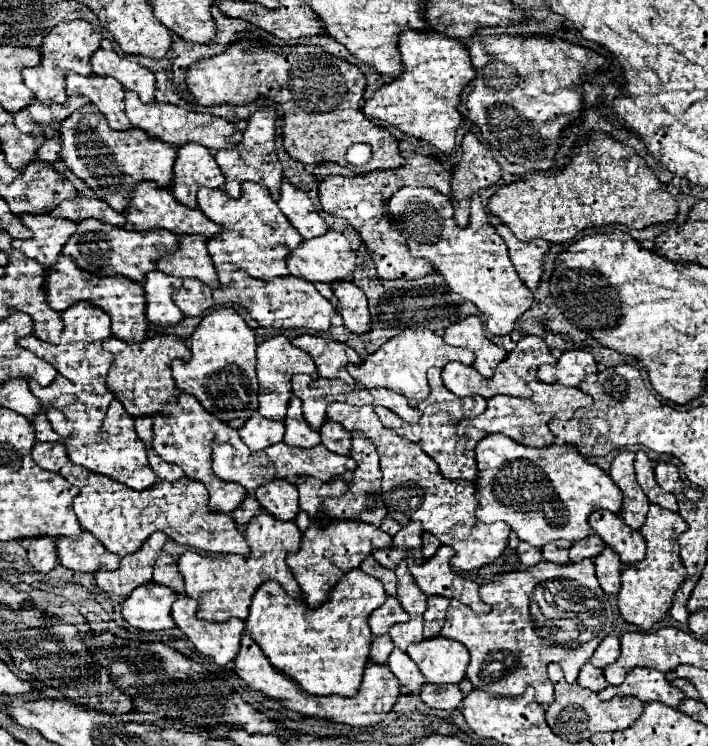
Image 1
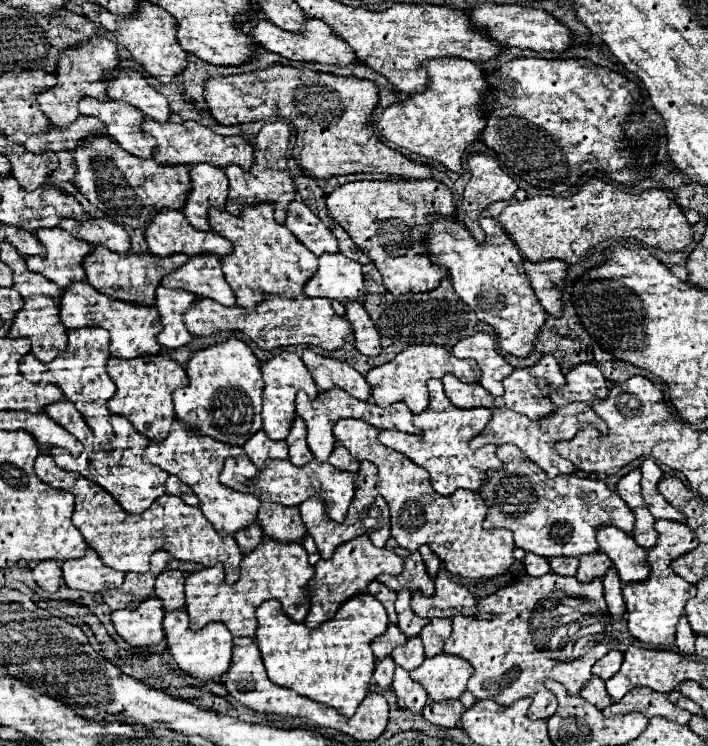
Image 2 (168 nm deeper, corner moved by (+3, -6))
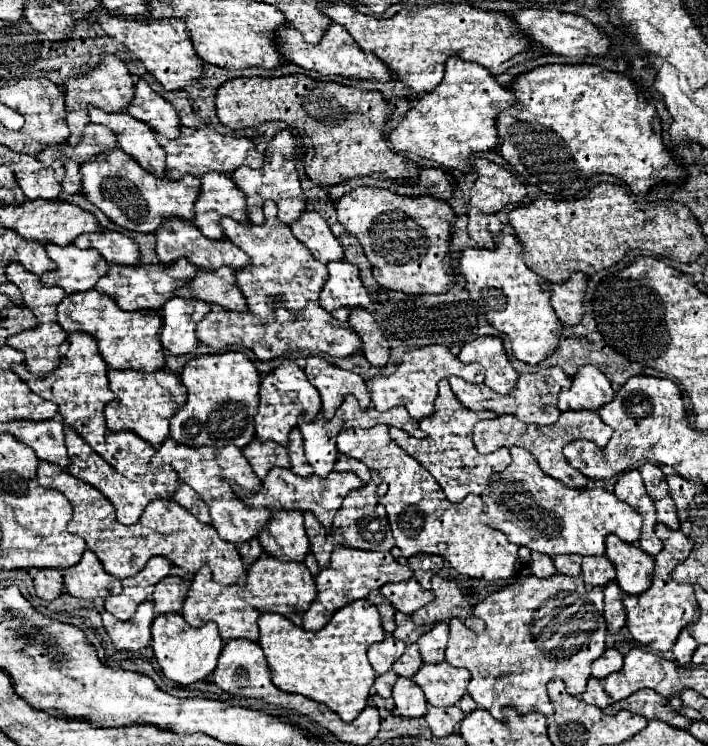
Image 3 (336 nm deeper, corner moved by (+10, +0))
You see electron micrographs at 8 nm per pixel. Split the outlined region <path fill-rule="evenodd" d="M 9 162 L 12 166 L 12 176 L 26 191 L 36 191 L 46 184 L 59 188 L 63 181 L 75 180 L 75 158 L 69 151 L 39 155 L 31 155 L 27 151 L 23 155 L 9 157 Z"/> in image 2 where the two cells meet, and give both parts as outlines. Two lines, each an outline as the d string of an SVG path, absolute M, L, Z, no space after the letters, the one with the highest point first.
M29 151L23 155L9 157L12 166L12 176L26 191L36 191L48 184L51 172L59 167L57 154L53 152L31 155Z
M60 151L57 157L60 165L54 172L51 172L51 176L48 178L48 184L51 184L52 187L59 188L59 185L63 181L74 182L76 163L72 152L69 151Z

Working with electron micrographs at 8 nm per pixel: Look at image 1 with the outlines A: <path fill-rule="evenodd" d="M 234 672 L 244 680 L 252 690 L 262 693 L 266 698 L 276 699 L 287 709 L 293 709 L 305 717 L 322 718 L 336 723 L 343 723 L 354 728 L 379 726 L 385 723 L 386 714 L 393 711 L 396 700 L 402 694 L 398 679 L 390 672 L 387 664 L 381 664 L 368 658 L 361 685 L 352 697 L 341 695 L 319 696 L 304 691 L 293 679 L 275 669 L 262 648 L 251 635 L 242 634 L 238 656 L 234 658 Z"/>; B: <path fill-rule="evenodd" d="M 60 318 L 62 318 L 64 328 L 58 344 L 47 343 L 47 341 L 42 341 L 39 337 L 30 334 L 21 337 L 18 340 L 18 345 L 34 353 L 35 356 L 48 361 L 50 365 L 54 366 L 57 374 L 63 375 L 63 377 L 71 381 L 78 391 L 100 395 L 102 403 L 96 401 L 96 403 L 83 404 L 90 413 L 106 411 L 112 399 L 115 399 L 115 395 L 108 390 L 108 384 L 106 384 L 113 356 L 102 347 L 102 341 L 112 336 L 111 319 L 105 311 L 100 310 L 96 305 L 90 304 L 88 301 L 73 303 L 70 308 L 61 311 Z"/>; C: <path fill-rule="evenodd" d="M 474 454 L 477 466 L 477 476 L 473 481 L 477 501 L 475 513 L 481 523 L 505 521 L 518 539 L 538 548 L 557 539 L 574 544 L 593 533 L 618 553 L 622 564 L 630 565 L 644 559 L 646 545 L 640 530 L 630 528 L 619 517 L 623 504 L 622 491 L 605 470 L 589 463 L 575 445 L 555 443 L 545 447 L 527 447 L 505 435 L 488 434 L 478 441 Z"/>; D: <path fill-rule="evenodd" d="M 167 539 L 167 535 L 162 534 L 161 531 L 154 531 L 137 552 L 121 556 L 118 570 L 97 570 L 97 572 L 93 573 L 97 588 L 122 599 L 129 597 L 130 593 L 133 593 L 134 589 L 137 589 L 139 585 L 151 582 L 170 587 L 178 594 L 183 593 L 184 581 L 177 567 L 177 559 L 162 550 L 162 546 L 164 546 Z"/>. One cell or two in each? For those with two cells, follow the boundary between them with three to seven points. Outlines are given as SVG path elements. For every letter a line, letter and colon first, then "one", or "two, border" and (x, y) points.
A: one
B: one
C: two, border (618, 514), (607, 509), (595, 509), (587, 517), (592, 532)
D: two, border (161, 549), (153, 563), (152, 581)

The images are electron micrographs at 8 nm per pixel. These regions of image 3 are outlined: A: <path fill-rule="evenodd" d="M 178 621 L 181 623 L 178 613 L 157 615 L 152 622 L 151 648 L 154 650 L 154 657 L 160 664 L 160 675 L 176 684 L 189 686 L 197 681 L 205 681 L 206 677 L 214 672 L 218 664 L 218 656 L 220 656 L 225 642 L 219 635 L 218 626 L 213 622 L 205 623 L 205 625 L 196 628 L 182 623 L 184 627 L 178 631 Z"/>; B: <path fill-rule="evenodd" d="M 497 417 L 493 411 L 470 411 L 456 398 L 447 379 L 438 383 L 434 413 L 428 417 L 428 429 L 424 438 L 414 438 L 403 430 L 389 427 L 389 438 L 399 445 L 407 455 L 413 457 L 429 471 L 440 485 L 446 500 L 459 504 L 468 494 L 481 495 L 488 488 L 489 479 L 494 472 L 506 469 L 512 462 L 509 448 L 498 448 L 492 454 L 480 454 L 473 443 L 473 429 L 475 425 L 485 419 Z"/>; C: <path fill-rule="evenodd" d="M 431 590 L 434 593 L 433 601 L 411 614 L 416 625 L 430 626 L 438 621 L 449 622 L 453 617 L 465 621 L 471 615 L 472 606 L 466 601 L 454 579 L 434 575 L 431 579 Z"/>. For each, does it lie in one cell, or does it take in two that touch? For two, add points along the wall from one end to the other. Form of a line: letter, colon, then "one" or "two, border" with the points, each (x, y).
A: one
B: one
C: one

